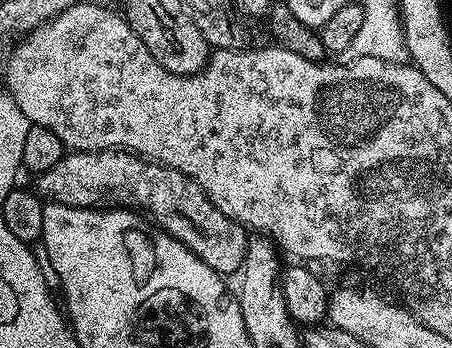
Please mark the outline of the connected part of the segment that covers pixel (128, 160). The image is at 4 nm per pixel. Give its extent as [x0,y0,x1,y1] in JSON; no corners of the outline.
[34,149,248,275]

